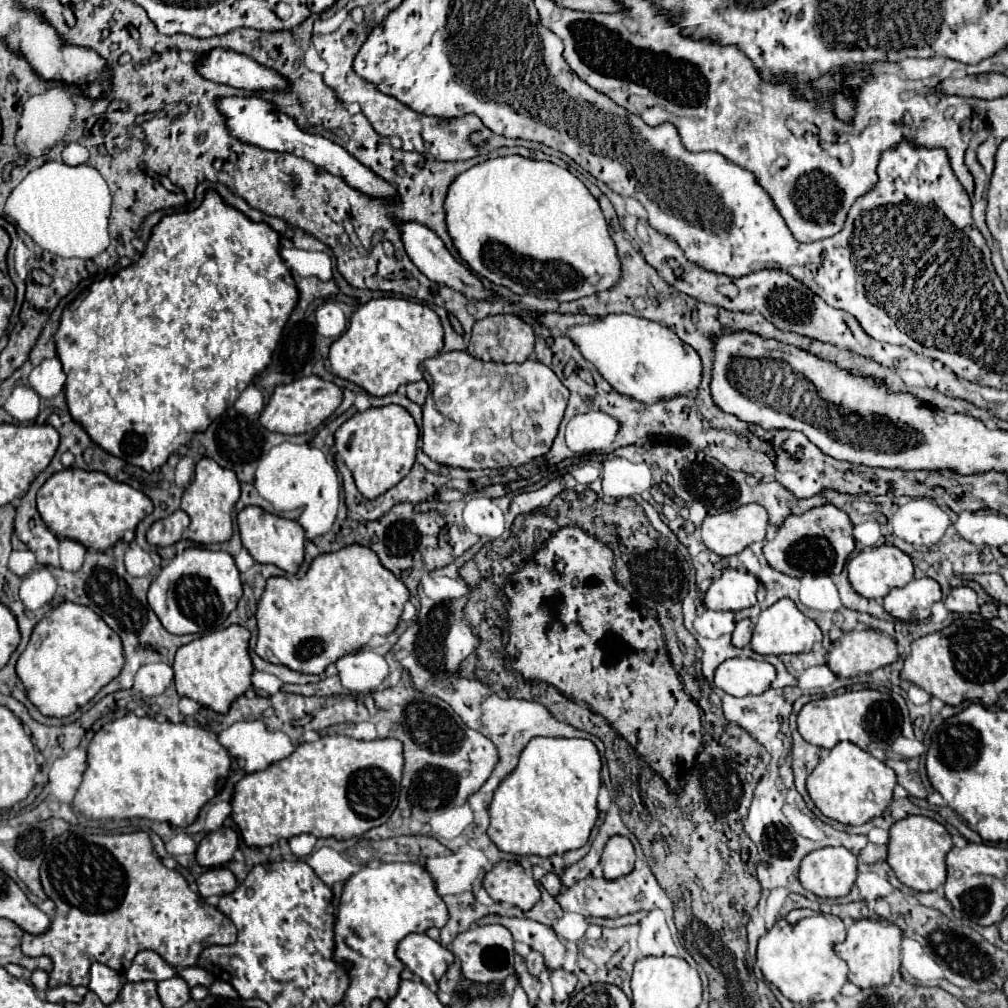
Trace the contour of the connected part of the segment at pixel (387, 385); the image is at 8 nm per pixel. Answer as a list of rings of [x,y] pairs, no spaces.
[[[380,297],[358,307],[348,331],[330,345],[332,373],[356,383],[374,397],[394,393],[400,385],[422,379],[420,363],[442,351],[442,325],[438,315],[424,303],[402,297]]]

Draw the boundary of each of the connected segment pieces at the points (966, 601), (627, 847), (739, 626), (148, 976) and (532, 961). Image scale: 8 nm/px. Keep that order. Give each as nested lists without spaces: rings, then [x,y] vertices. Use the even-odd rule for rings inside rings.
[[[956,587],[950,591],[950,595],[944,599],[948,611],[952,613],[976,613],[978,601],[976,593],[970,587]]]
[[[620,835],[610,837],[600,859],[602,869],[604,869],[604,879],[614,881],[628,875],[634,869],[634,861],[636,861],[636,853],[630,839],[620,837]]]
[[[742,619],[736,623],[736,629],[732,633],[732,643],[736,647],[748,647],[750,645],[750,639],[752,639],[752,629],[754,629],[754,623],[750,619]]]
[[[140,951],[130,969],[126,971],[126,979],[128,981],[164,981],[178,975],[178,969],[168,965],[158,953],[154,951]]]
[[[530,951],[528,959],[526,959],[526,965],[528,965],[530,975],[534,975],[534,977],[538,977],[538,975],[544,971],[544,961],[542,961],[542,955],[540,955],[540,953]]]

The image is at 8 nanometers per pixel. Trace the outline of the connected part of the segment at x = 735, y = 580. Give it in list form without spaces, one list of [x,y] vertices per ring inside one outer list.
[[[724,569],[722,577],[712,581],[704,595],[704,607],[714,611],[740,611],[756,605],[758,579],[750,573]]]

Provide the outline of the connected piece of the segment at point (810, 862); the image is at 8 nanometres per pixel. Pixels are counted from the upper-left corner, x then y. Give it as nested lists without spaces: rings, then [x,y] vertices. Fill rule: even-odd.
[[[844,847],[808,853],[800,865],[800,883],[818,897],[846,897],[856,881],[856,857]]]

